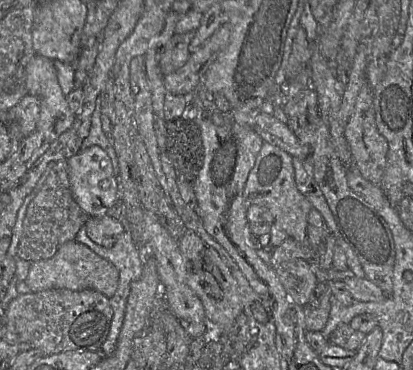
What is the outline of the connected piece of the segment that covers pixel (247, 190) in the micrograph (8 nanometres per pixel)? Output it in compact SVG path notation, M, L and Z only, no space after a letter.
M263 141L246 180L243 197L247 209L252 204L266 207L272 213L274 222L287 233L288 237L305 242L308 214L313 206L296 186L292 160L293 157L286 151Z

